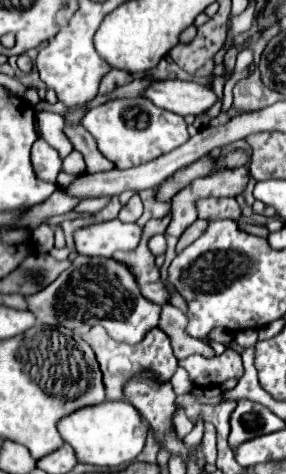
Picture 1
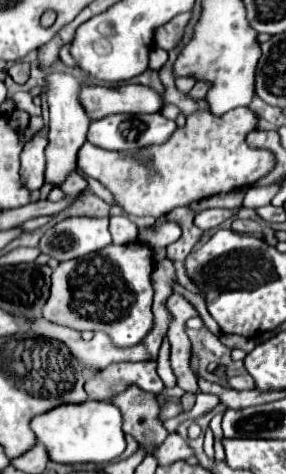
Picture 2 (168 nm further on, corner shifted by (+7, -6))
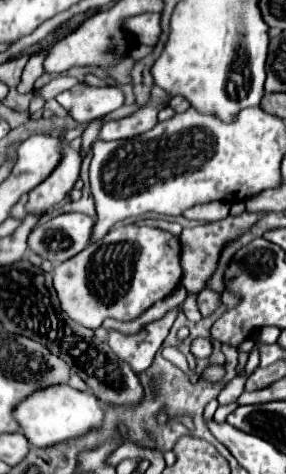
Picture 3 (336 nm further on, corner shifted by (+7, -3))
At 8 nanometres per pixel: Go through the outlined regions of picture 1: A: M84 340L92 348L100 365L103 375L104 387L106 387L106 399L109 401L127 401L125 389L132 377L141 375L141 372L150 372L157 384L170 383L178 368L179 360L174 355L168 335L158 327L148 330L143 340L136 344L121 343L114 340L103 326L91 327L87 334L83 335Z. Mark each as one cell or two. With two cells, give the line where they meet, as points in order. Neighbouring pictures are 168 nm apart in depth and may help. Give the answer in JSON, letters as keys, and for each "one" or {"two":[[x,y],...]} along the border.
{"A":"one"}

